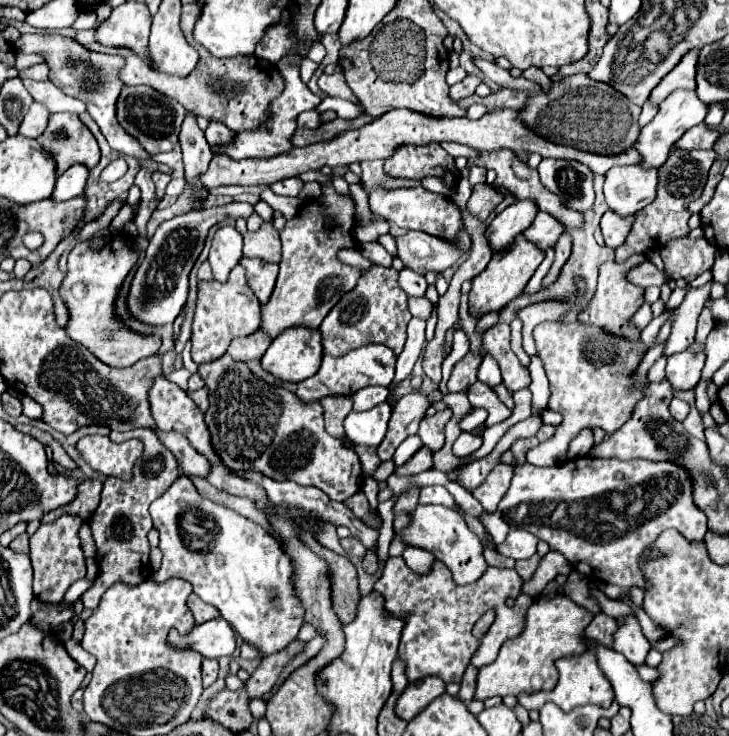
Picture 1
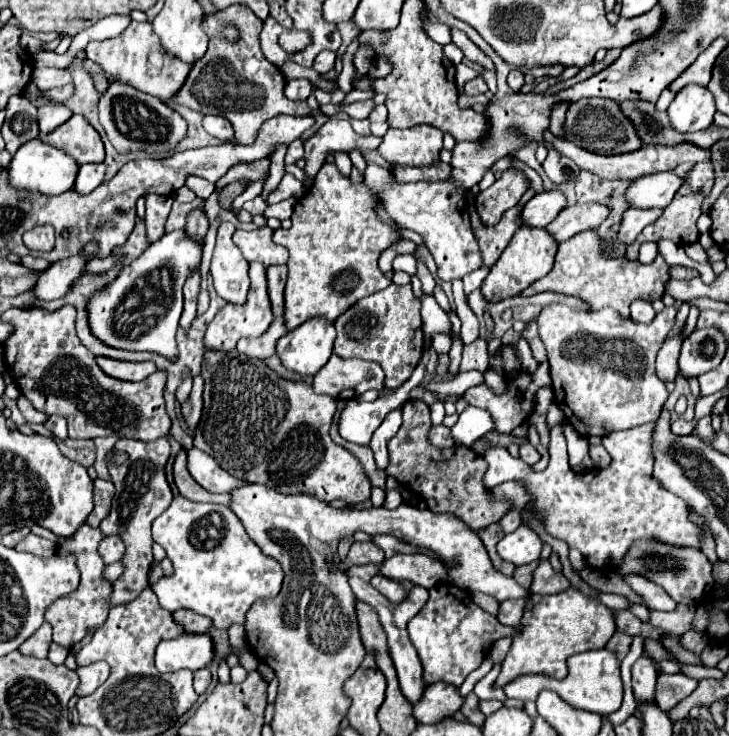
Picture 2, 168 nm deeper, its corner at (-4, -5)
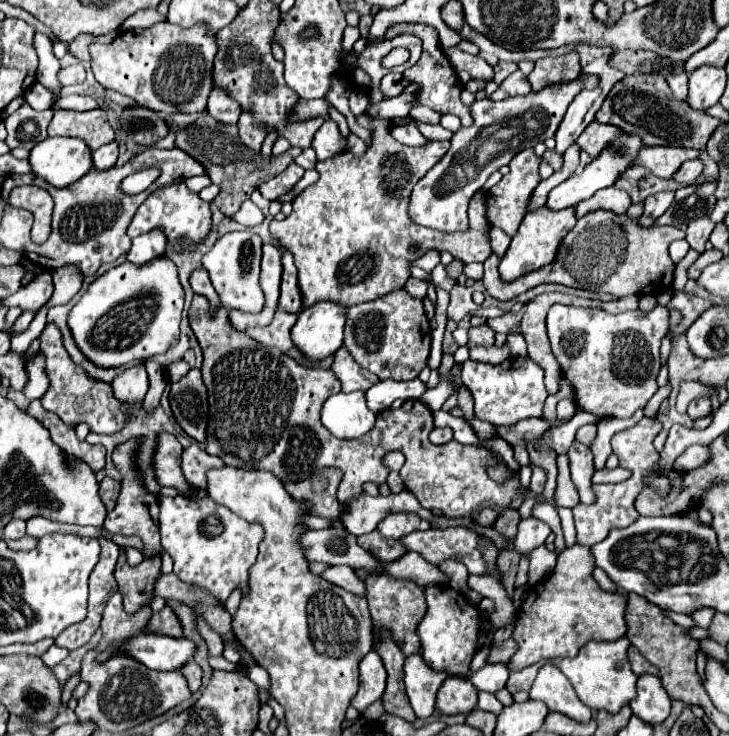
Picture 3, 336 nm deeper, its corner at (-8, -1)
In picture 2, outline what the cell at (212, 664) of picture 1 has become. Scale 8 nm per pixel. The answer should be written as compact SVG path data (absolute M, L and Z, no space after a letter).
M204 667L204 669L198 669L198 671L194 673L194 689L196 689L196 693L198 693L198 695L202 695L202 693L208 689L210 681L212 681L210 669L208 669L208 667Z

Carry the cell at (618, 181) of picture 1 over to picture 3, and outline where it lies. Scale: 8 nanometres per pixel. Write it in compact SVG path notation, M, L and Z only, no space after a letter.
M692 159L692 161L686 161L682 167L680 167L680 173L676 173L676 181L684 183L684 185L690 185L694 183L694 179L702 173L704 169L704 163L700 159Z

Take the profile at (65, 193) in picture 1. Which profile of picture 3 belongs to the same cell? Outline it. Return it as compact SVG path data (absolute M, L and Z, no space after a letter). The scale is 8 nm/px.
M106 143L94 151L94 169L110 169L116 165L118 159L118 143Z

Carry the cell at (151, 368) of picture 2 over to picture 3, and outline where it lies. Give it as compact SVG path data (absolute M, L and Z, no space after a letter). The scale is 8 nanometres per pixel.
M134 365L130 369L126 369L122 375L118 375L112 381L112 389L114 389L114 397L134 409L142 407L144 395L148 391L148 375L144 365Z

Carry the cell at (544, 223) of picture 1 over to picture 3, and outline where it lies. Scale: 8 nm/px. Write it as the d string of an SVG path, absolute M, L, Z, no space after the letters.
M608 187L608 189L596 191L590 199L576 205L576 215L582 217L584 213L590 213L592 209L608 209L614 213L626 213L630 205L632 205L632 201L626 191L616 189L616 187Z

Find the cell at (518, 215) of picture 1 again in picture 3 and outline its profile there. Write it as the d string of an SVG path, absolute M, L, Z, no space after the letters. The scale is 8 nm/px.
M622 133L622 135L618 135L618 137L612 141L612 145L604 147L604 149L600 151L600 155L598 155L592 163L588 163L588 165L584 167L584 171L582 171L580 175L572 175L568 181L564 181L564 183L560 183L558 187L554 187L554 189L550 191L550 195L548 195L546 207L554 209L554 211L564 209L564 207L572 207L572 205L578 205L580 201L592 197L596 191L614 185L614 183L622 177L622 173L634 165L636 157L638 157L638 151L640 151L642 147L644 147L644 143L642 143L642 139L640 139L638 135L632 135L632 133Z

